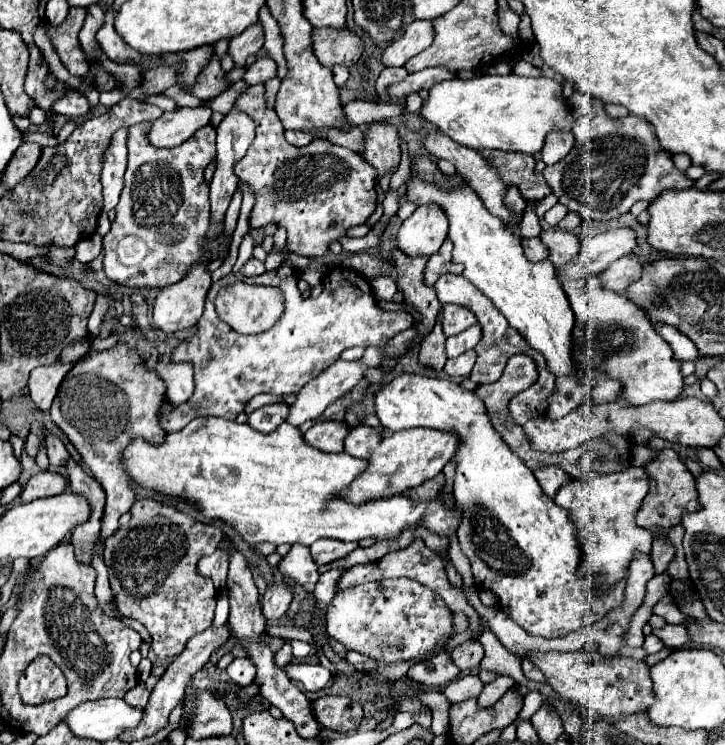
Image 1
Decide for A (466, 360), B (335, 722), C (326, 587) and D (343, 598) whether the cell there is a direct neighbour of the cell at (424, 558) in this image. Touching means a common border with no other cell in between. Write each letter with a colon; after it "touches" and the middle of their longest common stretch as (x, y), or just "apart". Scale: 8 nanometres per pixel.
A: apart
B: apart
C: touches (340, 580)
D: touches (407, 578)

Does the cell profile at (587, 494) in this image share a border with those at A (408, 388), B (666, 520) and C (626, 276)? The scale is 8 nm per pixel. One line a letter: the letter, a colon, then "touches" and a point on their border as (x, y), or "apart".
A: touches (581, 553)
B: touches (642, 504)
C: apart

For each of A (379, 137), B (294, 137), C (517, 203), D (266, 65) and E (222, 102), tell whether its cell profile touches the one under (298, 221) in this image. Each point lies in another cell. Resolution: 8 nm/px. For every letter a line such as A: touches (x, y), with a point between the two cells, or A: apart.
A: touches (371, 166)
B: touches (294, 144)
C: apart
D: touches (256, 84)
E: touches (239, 94)

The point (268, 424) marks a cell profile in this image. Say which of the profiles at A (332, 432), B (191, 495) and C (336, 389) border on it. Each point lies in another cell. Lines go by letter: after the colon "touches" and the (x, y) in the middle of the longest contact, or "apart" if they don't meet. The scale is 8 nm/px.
A: apart
B: touches (263, 432)
C: touches (287, 413)

